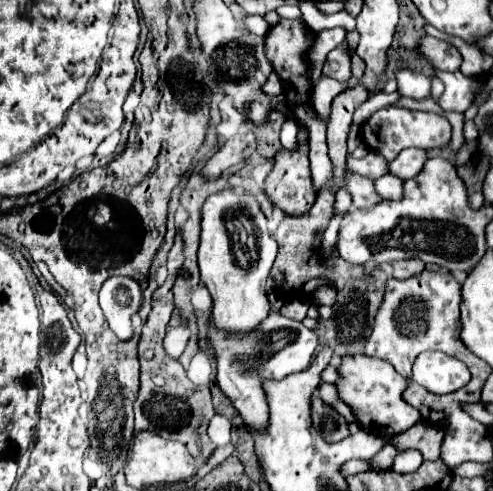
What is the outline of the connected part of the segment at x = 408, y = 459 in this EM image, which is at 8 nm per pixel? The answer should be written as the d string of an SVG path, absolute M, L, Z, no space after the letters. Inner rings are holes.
M408 449L408 451L400 451L394 459L394 467L392 471L396 473L412 473L422 465L422 455L418 455L416 449Z

